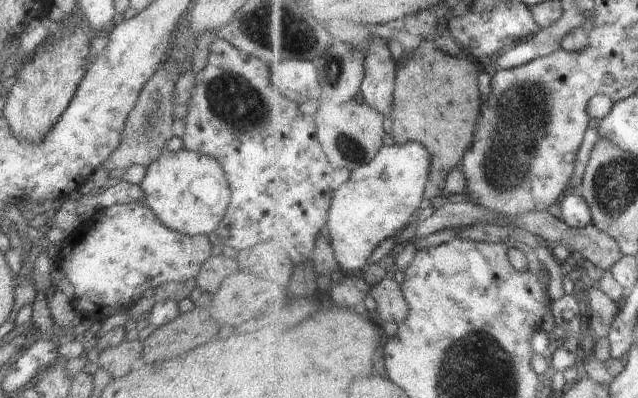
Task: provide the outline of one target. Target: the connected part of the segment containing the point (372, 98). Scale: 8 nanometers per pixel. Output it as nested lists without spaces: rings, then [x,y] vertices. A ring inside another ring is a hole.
[[[388,39],[372,41],[366,67],[368,77],[361,92],[366,97],[365,102],[374,105],[374,109],[382,109],[382,113],[390,113],[396,91],[396,61]]]

